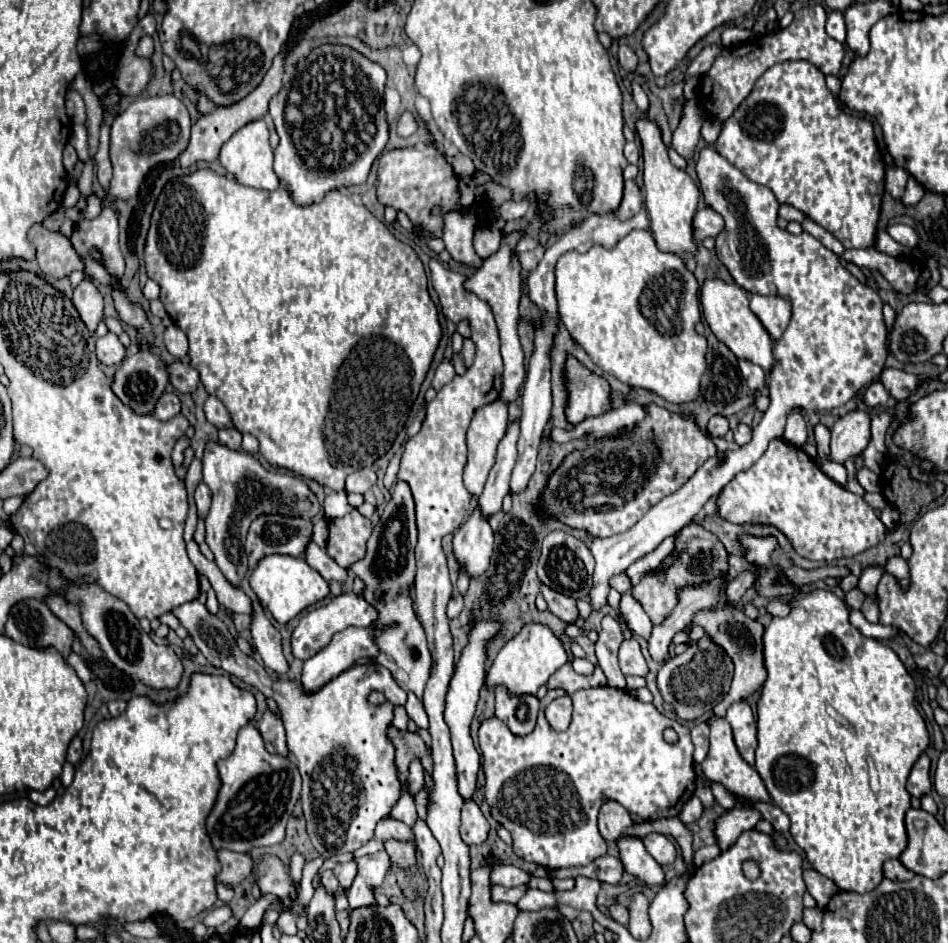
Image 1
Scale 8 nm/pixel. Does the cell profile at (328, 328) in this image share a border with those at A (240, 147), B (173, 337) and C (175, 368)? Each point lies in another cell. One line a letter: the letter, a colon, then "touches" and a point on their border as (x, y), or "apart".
A: touches (255, 187)
B: touches (185, 335)
C: touches (194, 368)

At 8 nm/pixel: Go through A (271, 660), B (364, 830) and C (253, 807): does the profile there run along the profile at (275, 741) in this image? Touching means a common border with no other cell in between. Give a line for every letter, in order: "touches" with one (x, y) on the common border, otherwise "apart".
A: apart
B: touches (284, 735)
C: touches (264, 743)

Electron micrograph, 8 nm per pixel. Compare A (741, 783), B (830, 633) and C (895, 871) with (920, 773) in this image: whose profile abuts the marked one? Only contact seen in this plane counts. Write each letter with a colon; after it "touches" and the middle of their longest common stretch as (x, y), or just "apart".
A: apart
B: touches (909, 774)
C: apart

